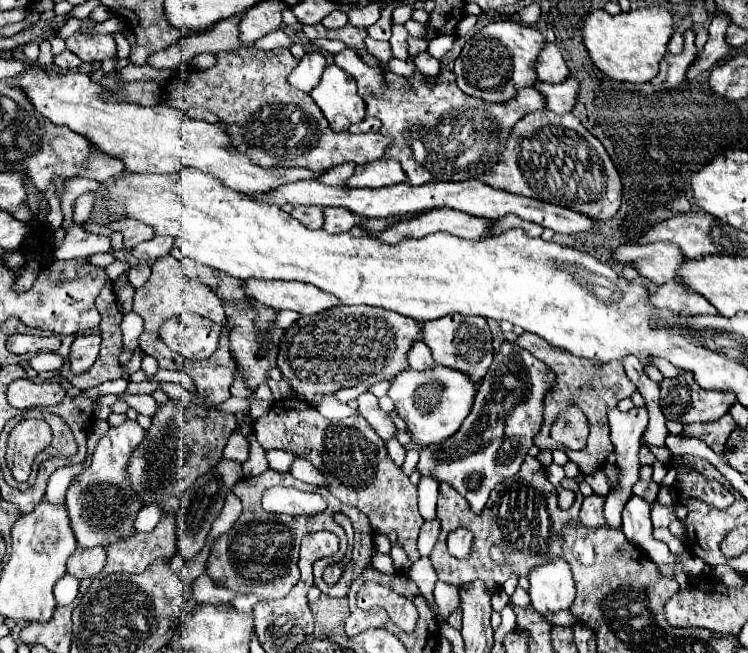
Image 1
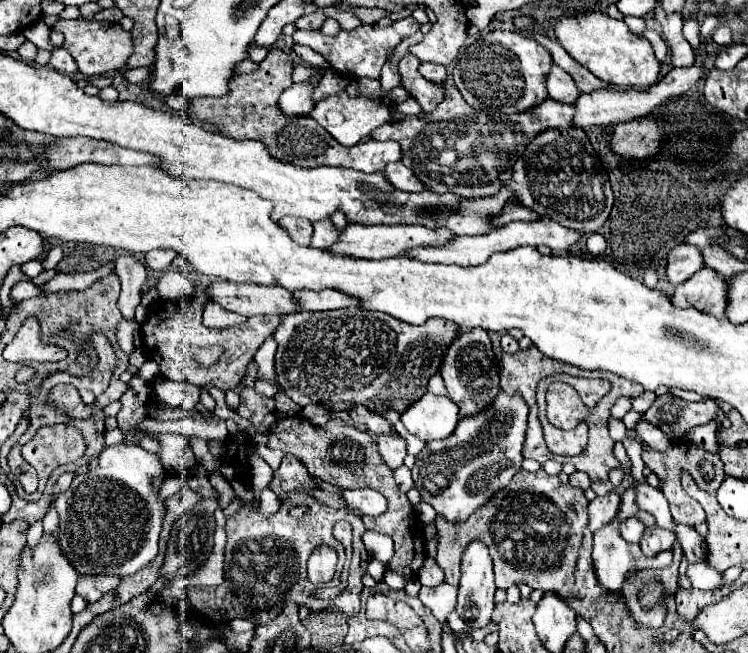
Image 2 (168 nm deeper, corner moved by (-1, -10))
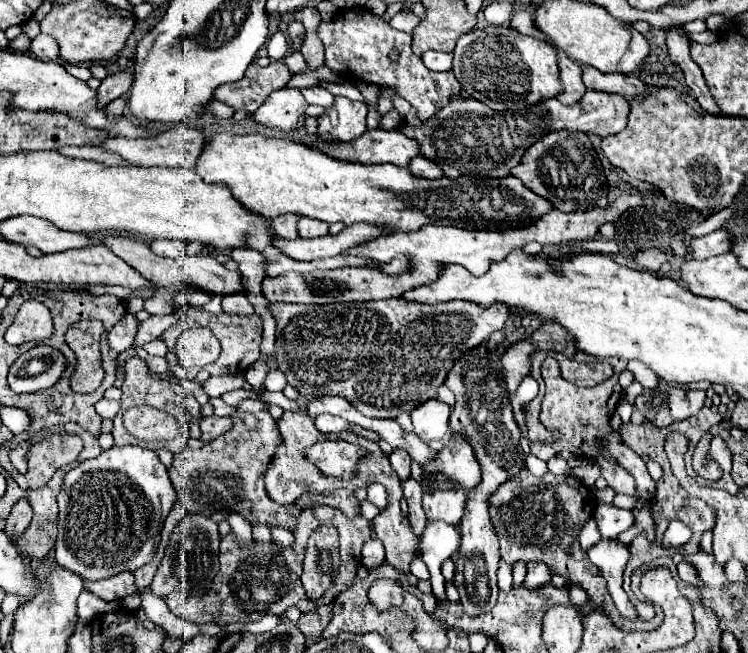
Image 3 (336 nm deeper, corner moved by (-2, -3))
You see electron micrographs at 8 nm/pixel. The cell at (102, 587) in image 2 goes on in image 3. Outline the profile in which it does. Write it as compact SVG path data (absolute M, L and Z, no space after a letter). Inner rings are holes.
M119 573L113 575L111 579L101 579L101 581L85 581L85 589L95 593L97 597L101 597L103 601L119 601L125 599L129 595L137 593L135 587L135 577L133 573Z

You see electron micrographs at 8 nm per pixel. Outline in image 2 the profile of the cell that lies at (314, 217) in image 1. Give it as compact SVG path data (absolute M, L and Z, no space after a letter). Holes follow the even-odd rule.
M286 216L286 218L280 218L280 226L284 226L290 232L292 240L296 240L302 246L310 246L310 234L314 232L312 222L306 222L306 218Z

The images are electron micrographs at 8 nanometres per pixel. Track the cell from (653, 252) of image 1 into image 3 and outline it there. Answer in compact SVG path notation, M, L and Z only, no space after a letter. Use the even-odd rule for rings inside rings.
M717 229L705 237L697 237L691 241L691 251L689 257L693 259L707 259L707 257L715 257L721 253L731 251L731 235L727 229Z

